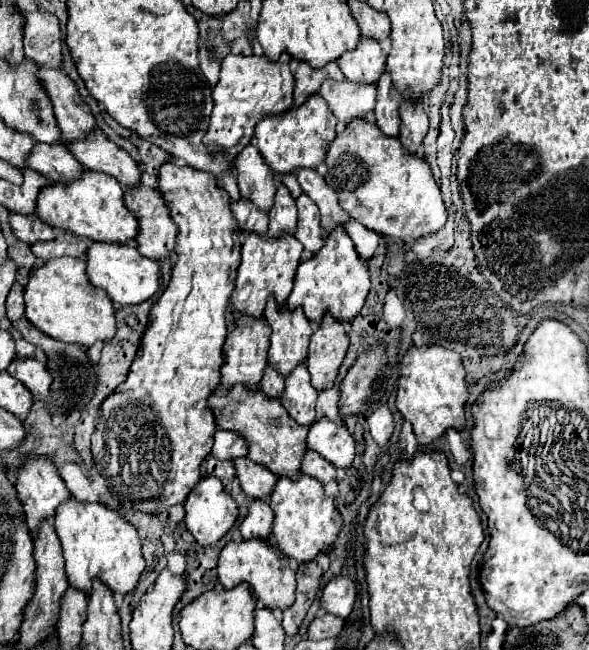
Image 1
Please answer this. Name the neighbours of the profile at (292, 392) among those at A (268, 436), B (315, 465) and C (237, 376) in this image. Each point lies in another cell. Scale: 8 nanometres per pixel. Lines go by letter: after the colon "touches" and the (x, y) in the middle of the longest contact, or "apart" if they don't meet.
A: touches (291, 416)
B: apart
C: apart

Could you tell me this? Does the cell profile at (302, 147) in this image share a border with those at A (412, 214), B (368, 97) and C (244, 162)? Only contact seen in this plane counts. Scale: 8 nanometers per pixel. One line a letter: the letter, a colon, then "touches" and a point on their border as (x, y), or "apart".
A: touches (327, 148)
B: touches (328, 107)
C: touches (264, 161)

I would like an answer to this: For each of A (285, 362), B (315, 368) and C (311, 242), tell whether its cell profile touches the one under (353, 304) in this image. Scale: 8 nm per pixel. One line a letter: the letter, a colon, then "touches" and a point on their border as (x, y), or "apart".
A: touches (303, 313)
B: touches (332, 316)
C: touches (322, 247)

